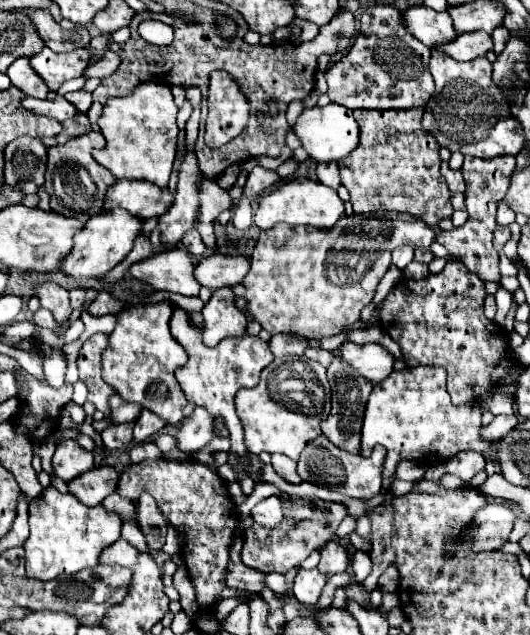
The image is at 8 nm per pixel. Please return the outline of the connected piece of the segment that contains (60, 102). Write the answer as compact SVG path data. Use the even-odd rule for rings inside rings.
M57 95L55 99L33 99L33 97L25 97L23 99L23 107L27 107L27 111L35 111L37 115L43 115L43 117L51 117L51 119L57 119L57 121L65 121L65 119L71 119L77 109L75 105L71 105L65 97Z

